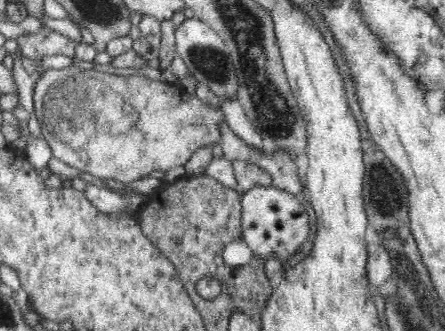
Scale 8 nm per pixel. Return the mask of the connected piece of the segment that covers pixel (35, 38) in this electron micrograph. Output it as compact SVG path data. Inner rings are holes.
M42 25L36 34L25 33L23 36L19 36L17 42L22 54L36 62L57 53L73 57L75 56L75 46L79 44L45 25Z

